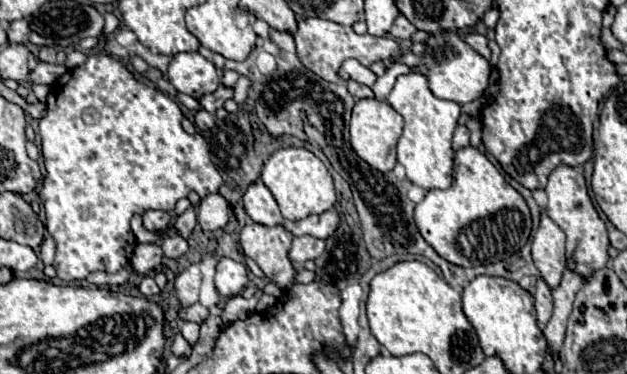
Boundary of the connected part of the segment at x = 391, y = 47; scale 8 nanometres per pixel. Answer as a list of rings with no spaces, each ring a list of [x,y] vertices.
[[[305,17],[299,19],[297,23],[297,31],[293,33],[295,43],[297,43],[297,55],[301,59],[301,63],[313,71],[315,75],[337,83],[339,81],[339,67],[345,59],[353,57],[359,63],[363,63],[365,67],[371,67],[375,61],[389,61],[395,59],[397,55],[401,55],[399,45],[393,39],[387,37],[373,37],[373,35],[357,35],[351,27],[343,27],[337,25],[333,21],[321,19],[321,17]]]

